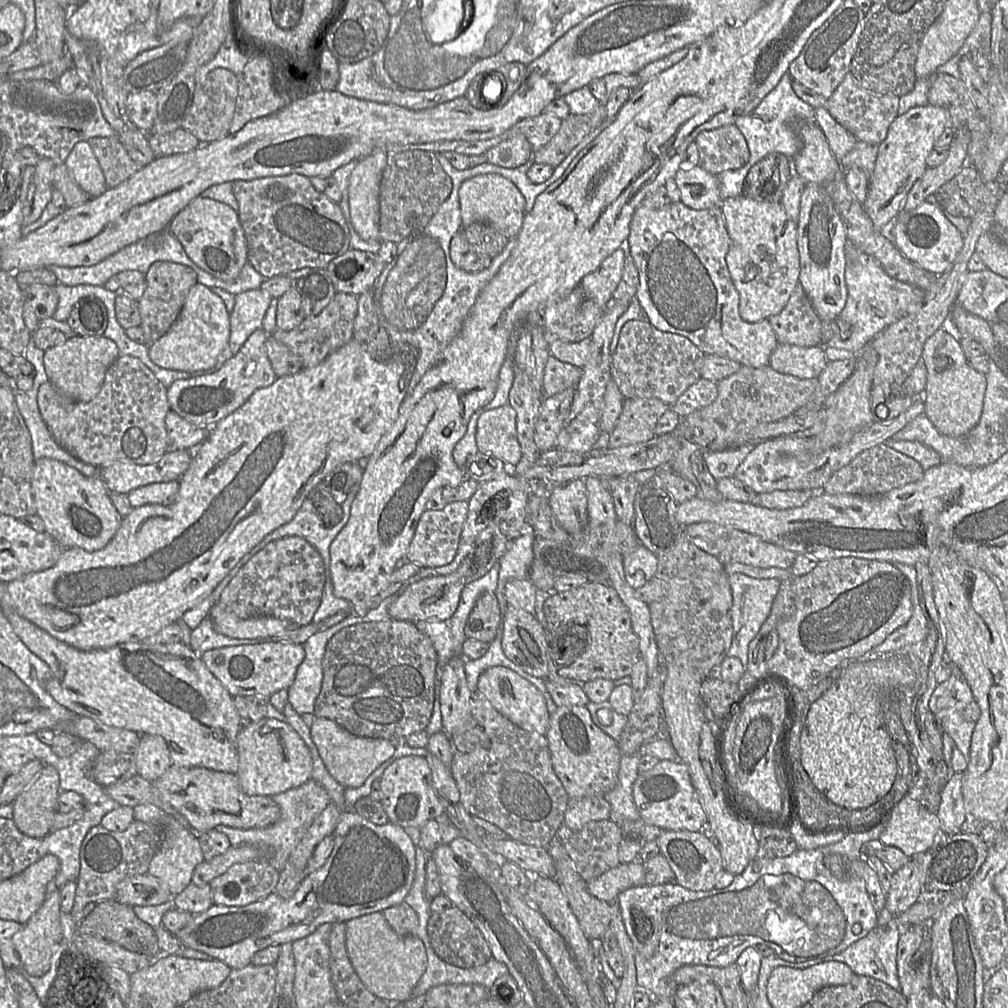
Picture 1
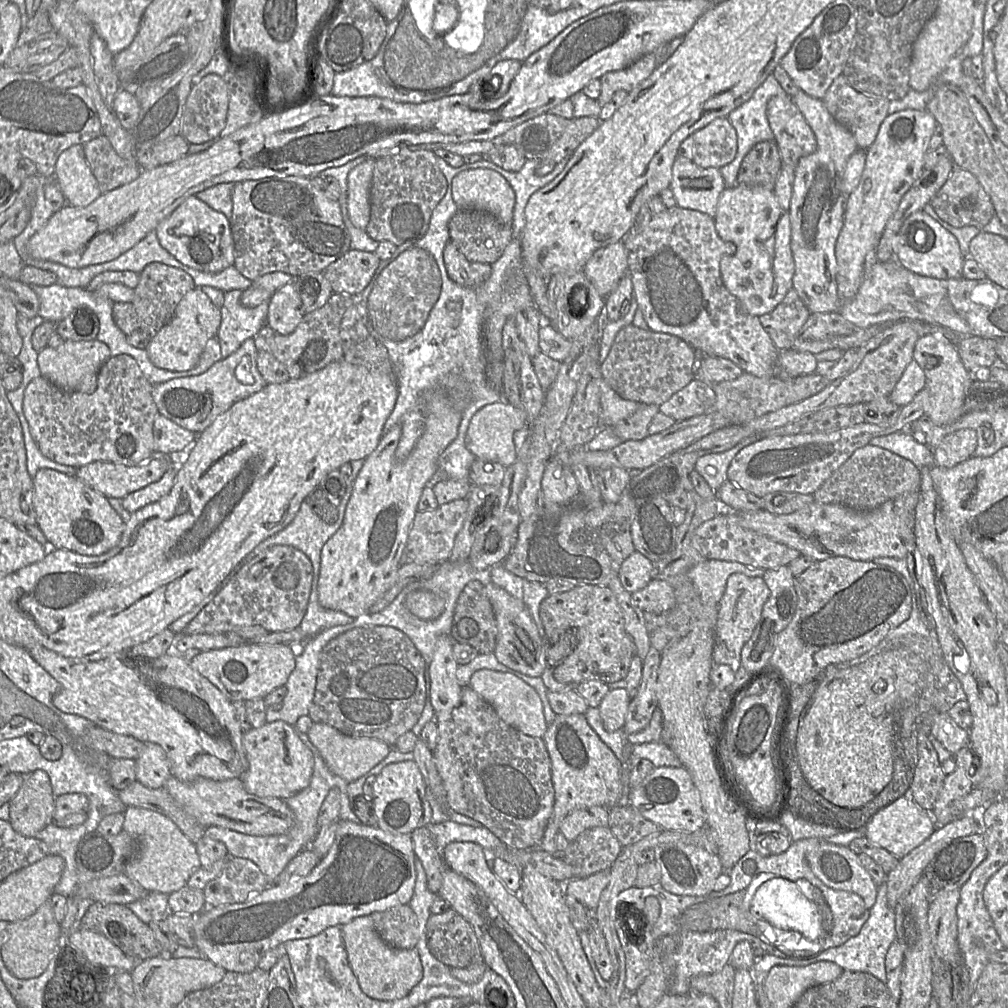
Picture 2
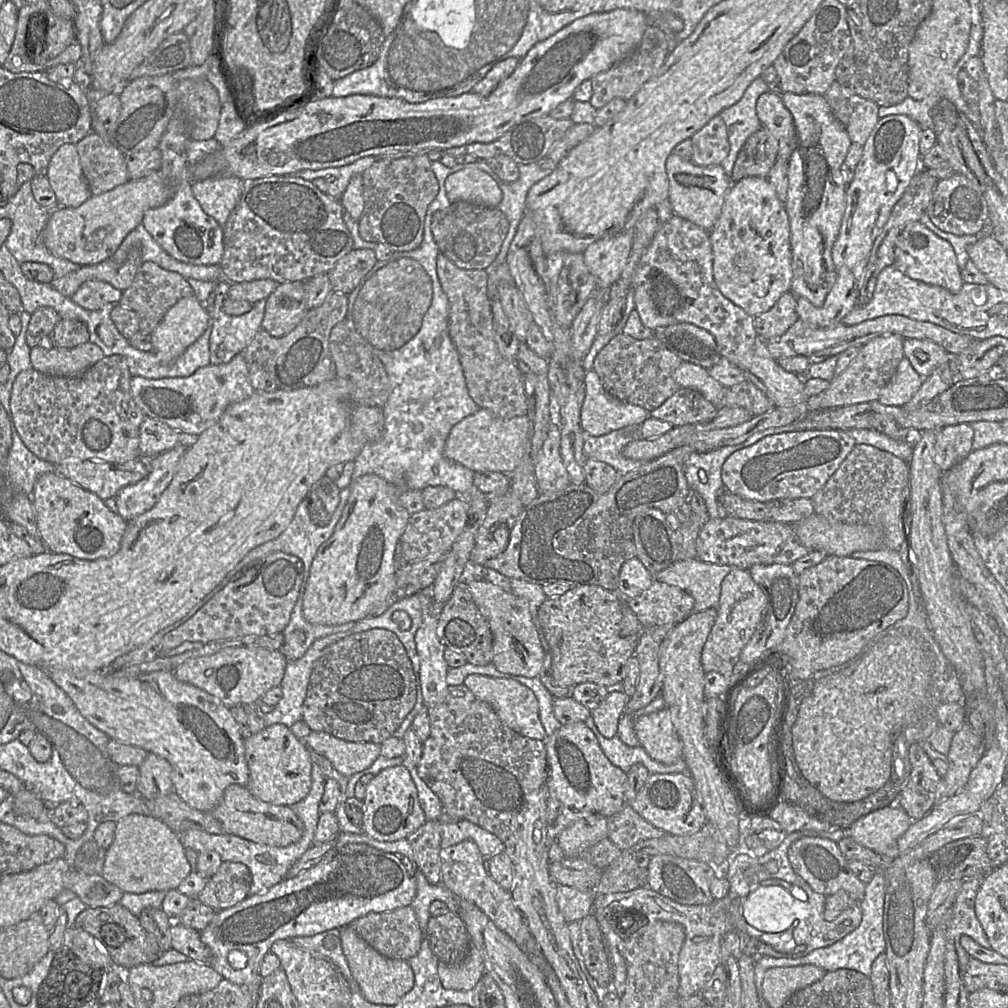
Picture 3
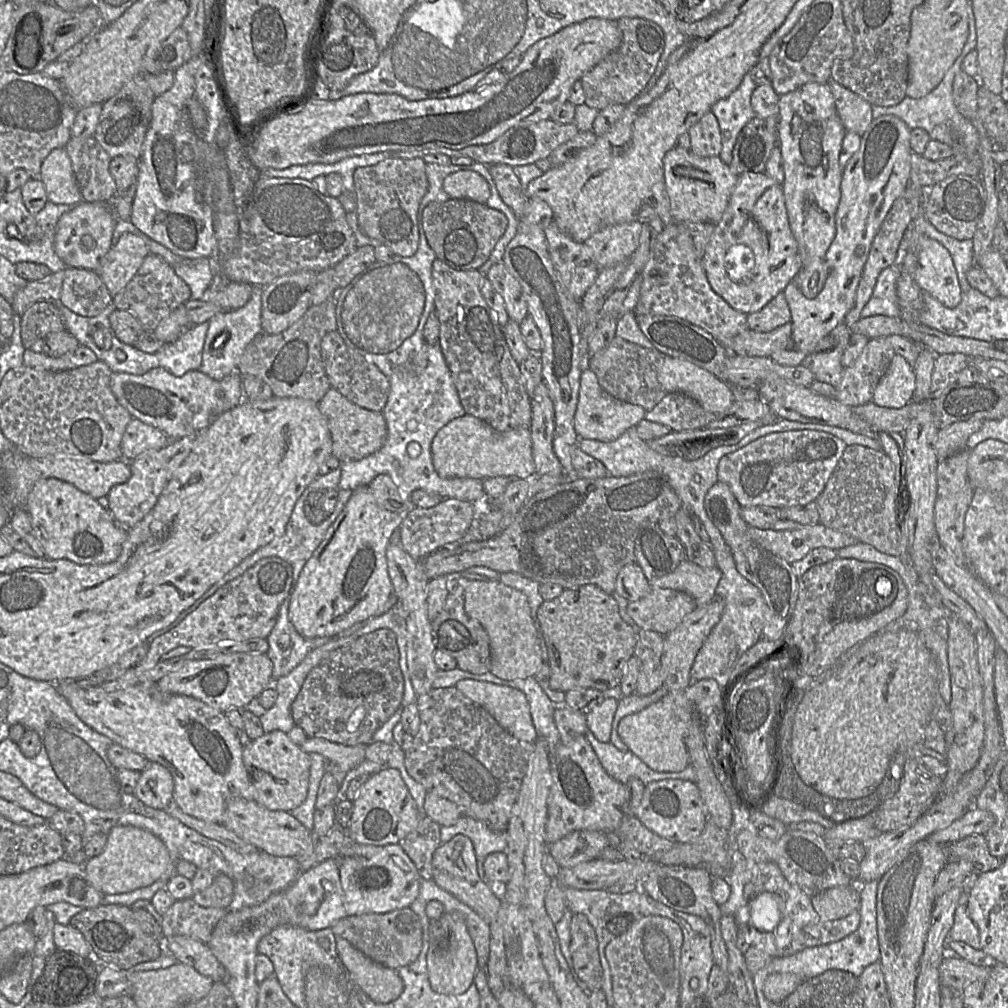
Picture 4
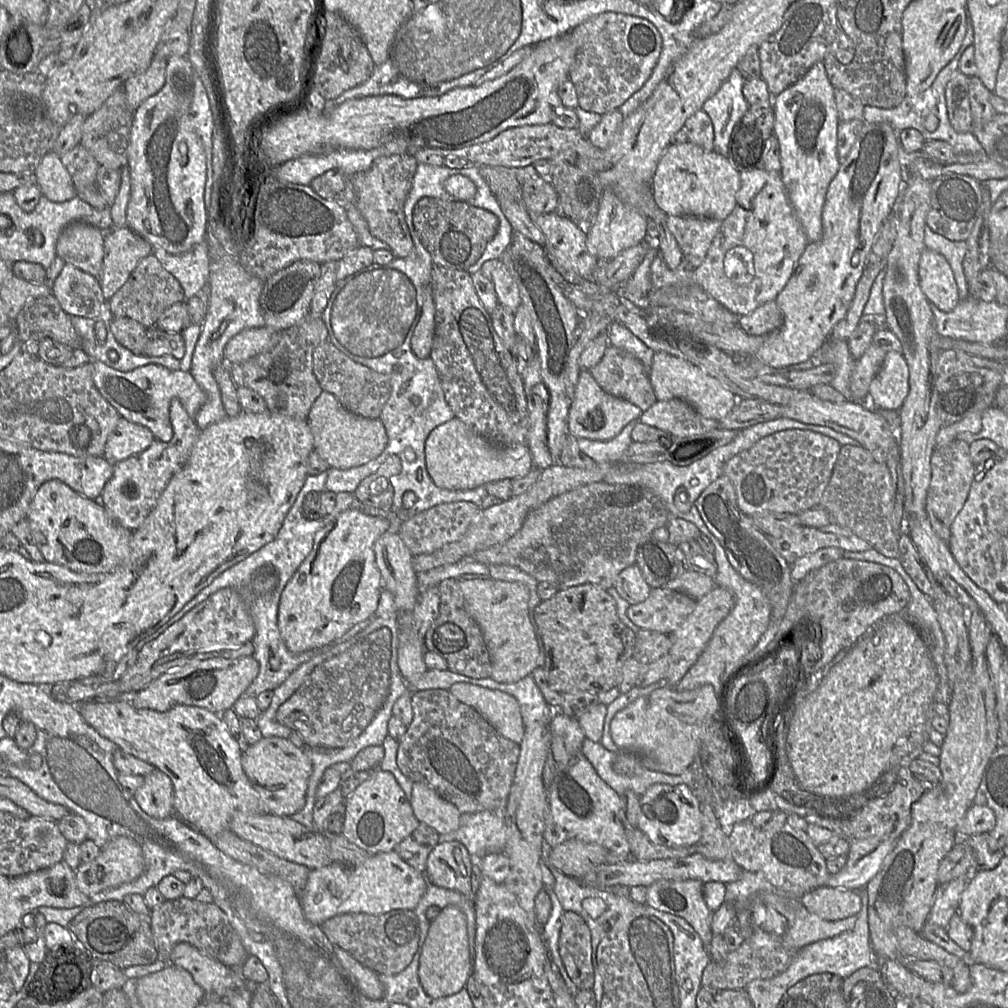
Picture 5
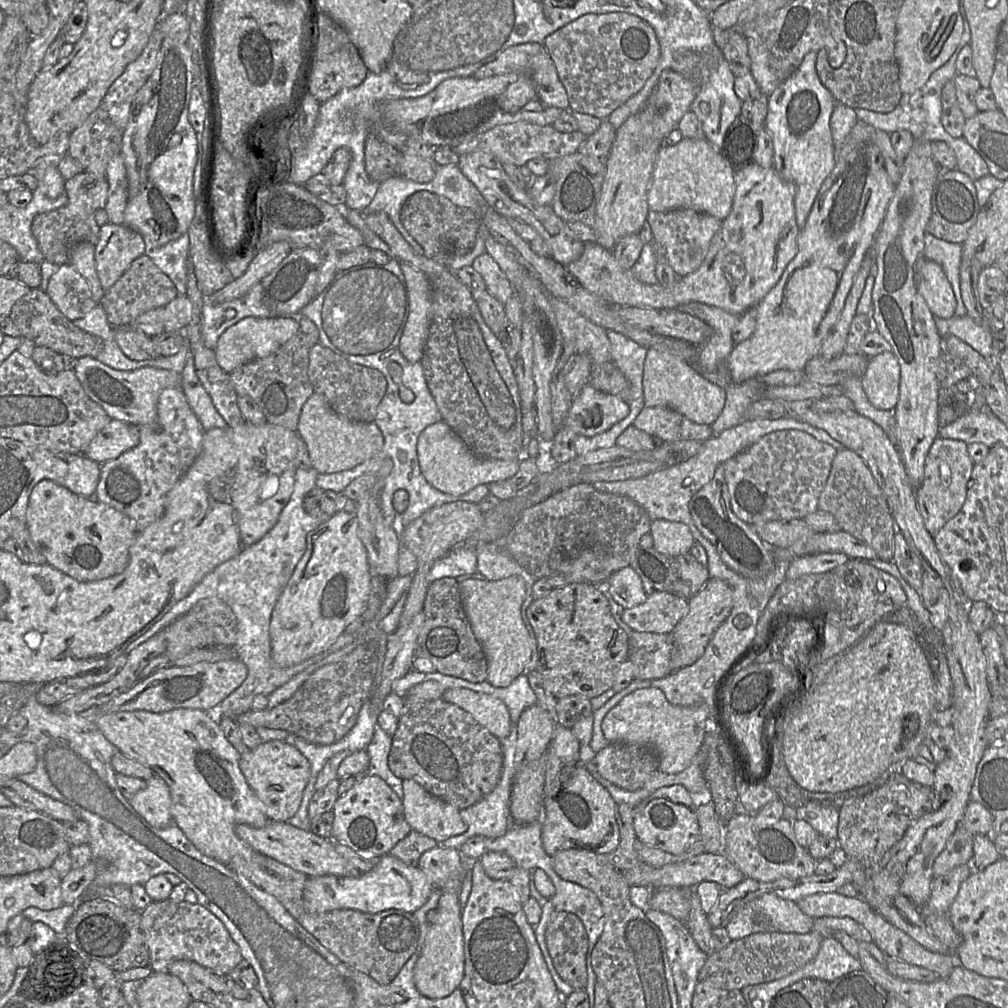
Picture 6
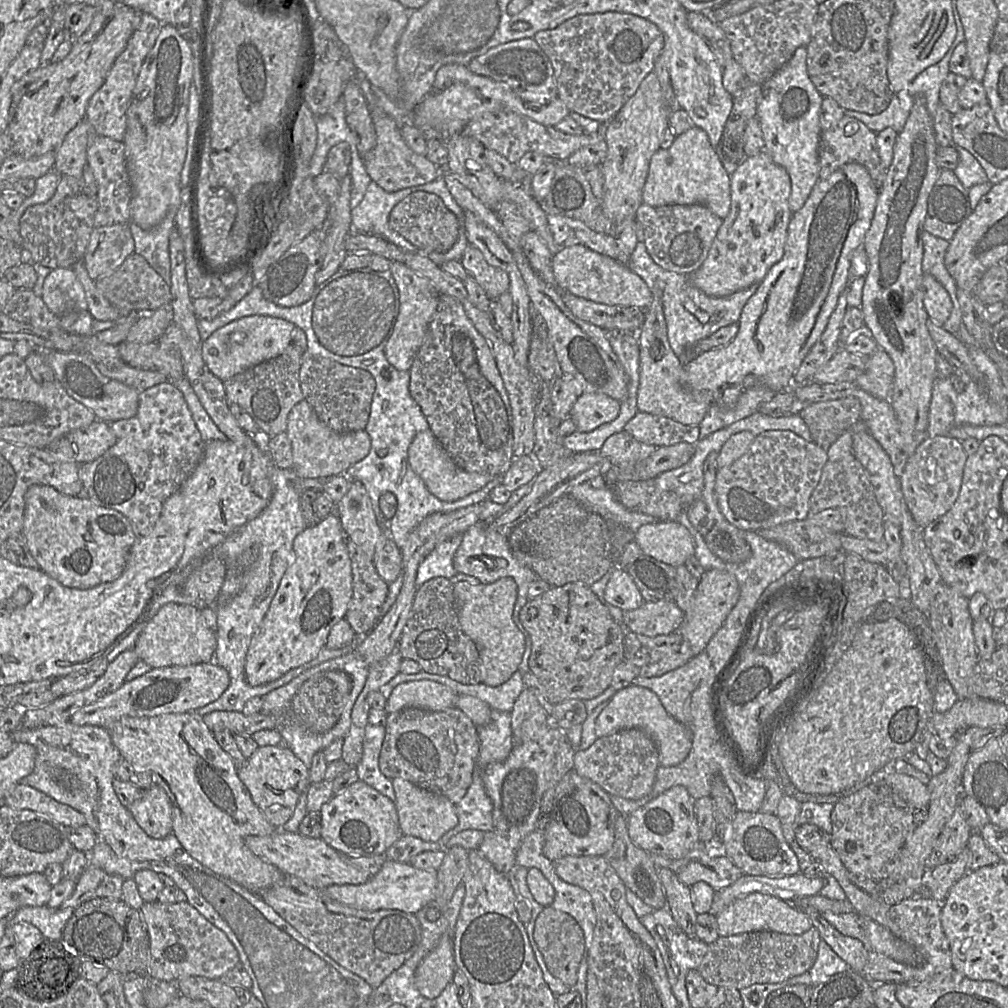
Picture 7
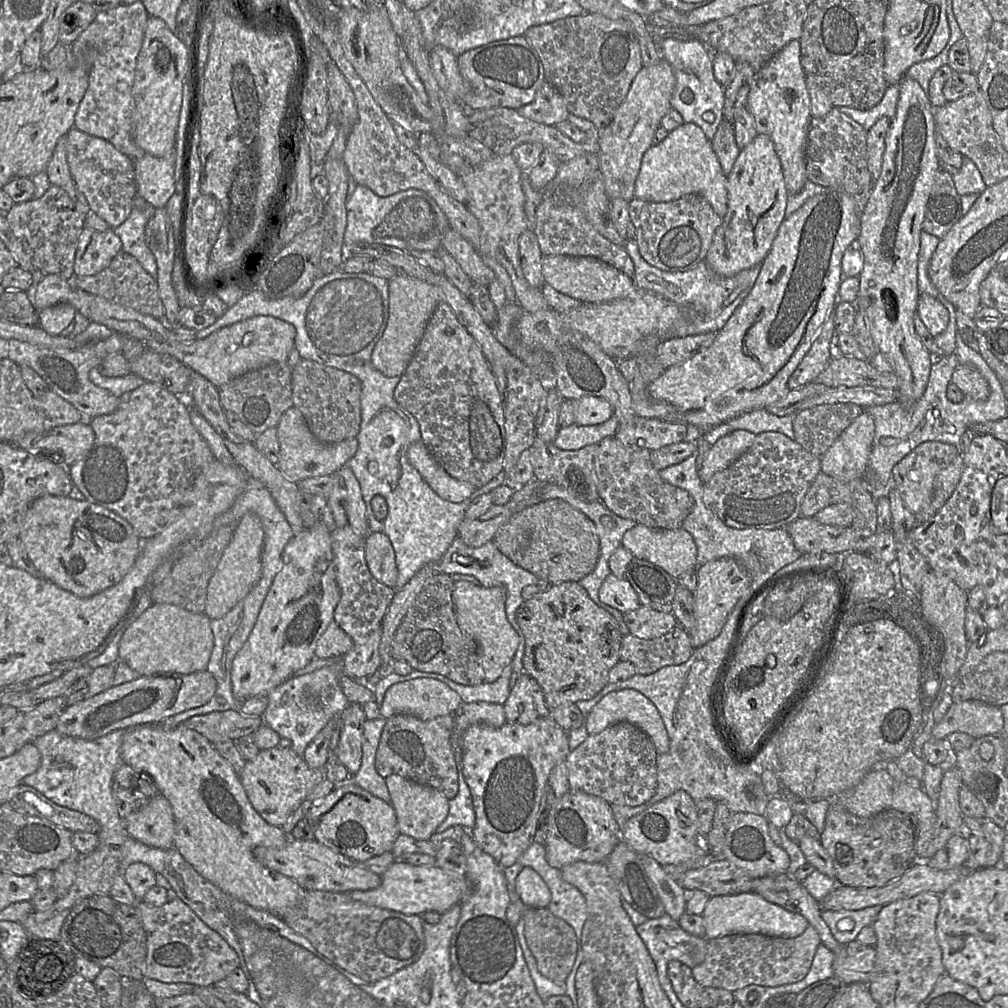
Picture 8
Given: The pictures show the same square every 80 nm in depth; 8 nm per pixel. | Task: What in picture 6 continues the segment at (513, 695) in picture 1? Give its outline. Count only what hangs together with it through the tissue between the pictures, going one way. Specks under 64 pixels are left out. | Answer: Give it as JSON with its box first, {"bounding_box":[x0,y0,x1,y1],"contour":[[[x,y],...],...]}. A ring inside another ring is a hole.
{"bounding_box":[442,688,513,739],"contour":[[[450,688],[442,698],[469,714],[484,728],[499,739],[508,737],[513,723],[505,703],[494,696],[466,688]]]}

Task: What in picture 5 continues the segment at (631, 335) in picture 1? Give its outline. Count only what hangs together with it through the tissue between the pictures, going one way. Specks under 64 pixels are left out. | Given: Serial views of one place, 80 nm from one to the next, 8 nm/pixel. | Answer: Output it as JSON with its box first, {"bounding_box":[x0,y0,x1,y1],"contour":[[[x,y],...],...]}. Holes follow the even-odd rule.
{"bounding_box":[589,345,657,411],"contour":[[[609,345],[601,360],[589,371],[603,391],[627,400],[642,411],[649,409],[657,401],[648,369],[636,357],[620,348]]]}

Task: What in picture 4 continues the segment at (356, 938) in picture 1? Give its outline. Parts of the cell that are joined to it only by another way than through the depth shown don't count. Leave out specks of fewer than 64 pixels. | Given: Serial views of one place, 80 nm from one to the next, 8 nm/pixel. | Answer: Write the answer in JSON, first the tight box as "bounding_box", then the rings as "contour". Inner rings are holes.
{"bounding_box":[336,938,404,1004],"contour":[[[337,938],[336,949],[351,980],[373,1002],[386,1004],[401,995],[404,984],[397,970],[371,960],[346,939]]]}

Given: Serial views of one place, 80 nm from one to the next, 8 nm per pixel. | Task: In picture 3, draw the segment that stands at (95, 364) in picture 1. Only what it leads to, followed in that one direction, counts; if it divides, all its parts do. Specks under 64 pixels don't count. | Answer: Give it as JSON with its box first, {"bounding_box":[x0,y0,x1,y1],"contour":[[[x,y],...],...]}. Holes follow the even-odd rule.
{"bounding_box":[30,342,104,377],"contour":[[[91,342],[73,348],[31,348],[30,362],[33,369],[47,375],[78,377],[104,358],[99,346]]]}

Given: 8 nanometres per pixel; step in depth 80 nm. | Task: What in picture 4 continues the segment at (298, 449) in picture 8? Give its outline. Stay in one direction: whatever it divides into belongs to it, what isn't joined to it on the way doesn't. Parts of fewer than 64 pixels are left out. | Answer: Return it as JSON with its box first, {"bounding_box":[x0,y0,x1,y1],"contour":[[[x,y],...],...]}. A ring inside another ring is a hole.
{"bounding_box":[318,388,387,463],"contour":[[[331,388],[318,402],[318,408],[326,418],[332,440],[332,456],[341,463],[360,460],[377,452],[387,439],[387,425],[382,412],[362,408]]]}

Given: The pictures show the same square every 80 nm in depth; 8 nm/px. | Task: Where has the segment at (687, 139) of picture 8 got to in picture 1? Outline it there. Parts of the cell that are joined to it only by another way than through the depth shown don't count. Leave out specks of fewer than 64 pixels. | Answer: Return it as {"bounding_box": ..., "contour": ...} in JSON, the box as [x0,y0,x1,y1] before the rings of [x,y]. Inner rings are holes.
{"bounding_box":[674,162,721,210],"contour":[[[682,162],[674,176],[680,200],[685,206],[703,210],[721,205],[717,175],[699,165],[683,166]]]}

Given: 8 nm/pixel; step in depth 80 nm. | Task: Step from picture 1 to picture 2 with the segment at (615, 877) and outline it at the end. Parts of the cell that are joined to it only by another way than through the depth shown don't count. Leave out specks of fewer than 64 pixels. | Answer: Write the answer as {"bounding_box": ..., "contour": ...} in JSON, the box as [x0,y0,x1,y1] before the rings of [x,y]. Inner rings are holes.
{"bounding_box":[564,871,609,911],"contour":[[[602,871],[586,878],[575,878],[564,884],[566,898],[574,898],[586,908],[595,911],[600,895],[609,882],[609,871]]]}

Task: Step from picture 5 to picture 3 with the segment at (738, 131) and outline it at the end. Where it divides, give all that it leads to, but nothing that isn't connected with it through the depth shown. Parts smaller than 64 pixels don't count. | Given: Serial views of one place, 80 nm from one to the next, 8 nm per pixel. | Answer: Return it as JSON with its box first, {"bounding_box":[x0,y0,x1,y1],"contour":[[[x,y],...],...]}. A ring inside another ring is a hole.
{"bounding_box":[730,126,778,183],"contour":[[[764,126],[753,133],[741,147],[730,175],[731,183],[746,177],[764,177],[777,160],[778,141]]]}

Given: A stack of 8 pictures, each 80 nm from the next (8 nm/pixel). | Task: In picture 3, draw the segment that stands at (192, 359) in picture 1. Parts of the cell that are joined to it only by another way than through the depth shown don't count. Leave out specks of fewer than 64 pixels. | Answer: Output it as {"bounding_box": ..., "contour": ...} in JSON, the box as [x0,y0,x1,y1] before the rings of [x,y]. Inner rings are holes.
{"bounding_box":[151,296,211,363],"contour":[[[196,296],[185,297],[178,301],[164,316],[151,334],[153,351],[163,363],[172,363],[193,344],[208,327],[211,326],[211,316],[205,308],[205,303],[198,301]]]}

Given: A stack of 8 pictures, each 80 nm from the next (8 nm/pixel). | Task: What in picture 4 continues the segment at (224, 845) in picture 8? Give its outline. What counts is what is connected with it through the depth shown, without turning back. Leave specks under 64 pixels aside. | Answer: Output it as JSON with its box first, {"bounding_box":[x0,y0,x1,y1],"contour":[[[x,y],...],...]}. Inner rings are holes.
{"bounding_box":[55,680,254,823],"contour":[[[62,680],[55,684],[88,726],[110,738],[112,743],[166,767],[174,781],[173,802],[186,814],[210,823],[222,823],[231,801],[238,798],[254,800],[253,784],[243,762],[243,746],[225,713],[190,696],[166,695],[155,683],[140,683],[114,692],[107,692],[100,686],[84,688],[76,680]]]}

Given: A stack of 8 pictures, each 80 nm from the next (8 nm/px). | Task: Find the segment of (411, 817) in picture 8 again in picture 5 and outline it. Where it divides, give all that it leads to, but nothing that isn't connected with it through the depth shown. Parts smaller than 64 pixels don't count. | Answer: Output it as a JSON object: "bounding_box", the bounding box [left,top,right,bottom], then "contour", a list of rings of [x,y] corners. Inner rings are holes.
{"bounding_box":[409,783,461,835],"contour":[[[413,783],[409,801],[419,822],[432,827],[439,835],[459,828],[461,813],[457,807],[423,783]]]}

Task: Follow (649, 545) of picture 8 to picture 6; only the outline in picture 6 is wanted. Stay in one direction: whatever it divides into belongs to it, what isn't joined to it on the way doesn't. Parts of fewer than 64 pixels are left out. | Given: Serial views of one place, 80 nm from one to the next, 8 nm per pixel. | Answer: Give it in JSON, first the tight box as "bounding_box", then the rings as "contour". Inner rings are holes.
{"bounding_box":[649,519,694,557],"contour":[[[665,519],[653,520],[649,533],[653,538],[653,548],[664,555],[678,557],[689,551],[694,543],[689,527],[682,522],[673,522]]]}

